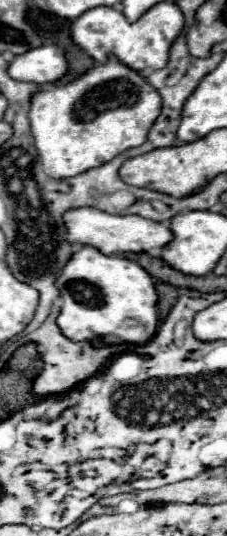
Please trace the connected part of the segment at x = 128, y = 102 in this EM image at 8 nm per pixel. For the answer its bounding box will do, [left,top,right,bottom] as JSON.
[29,58,161,180]

